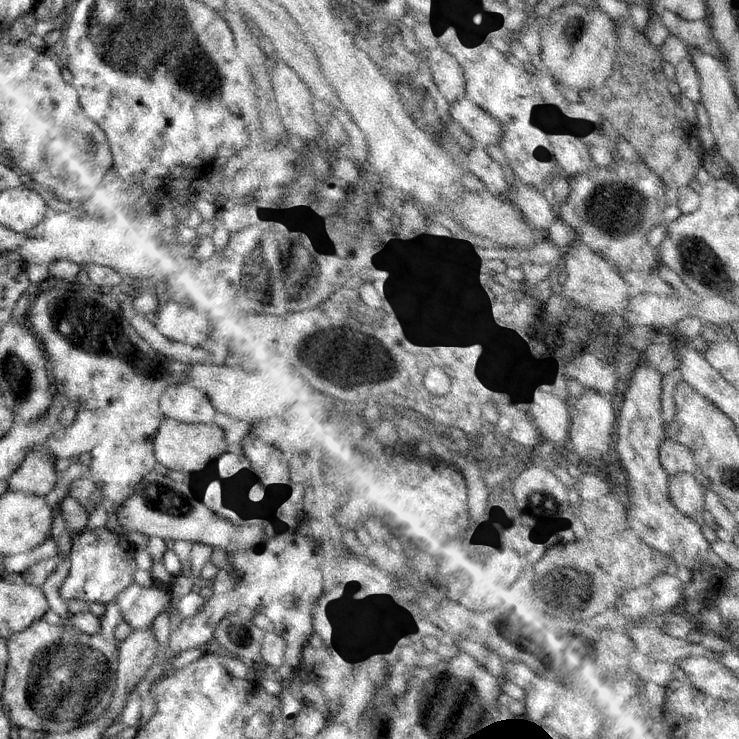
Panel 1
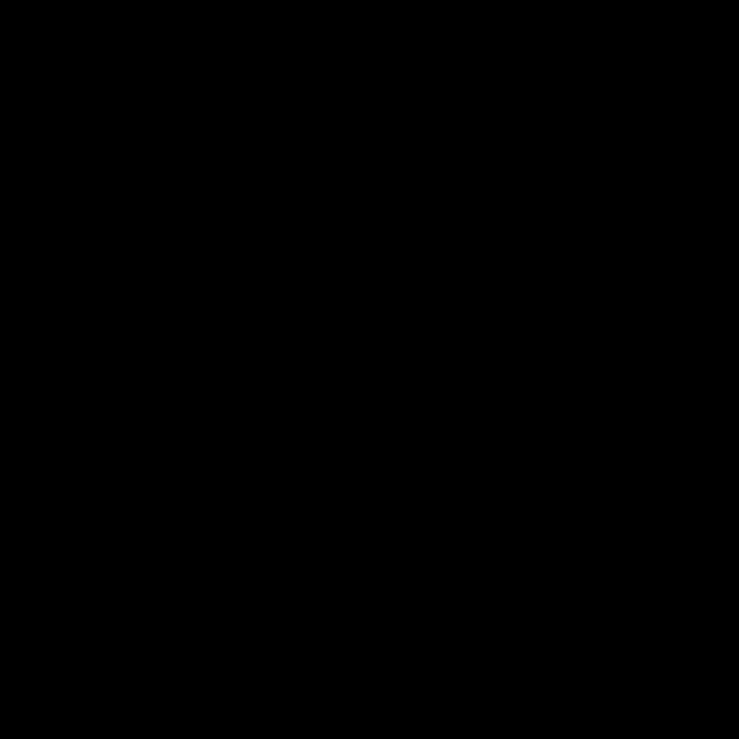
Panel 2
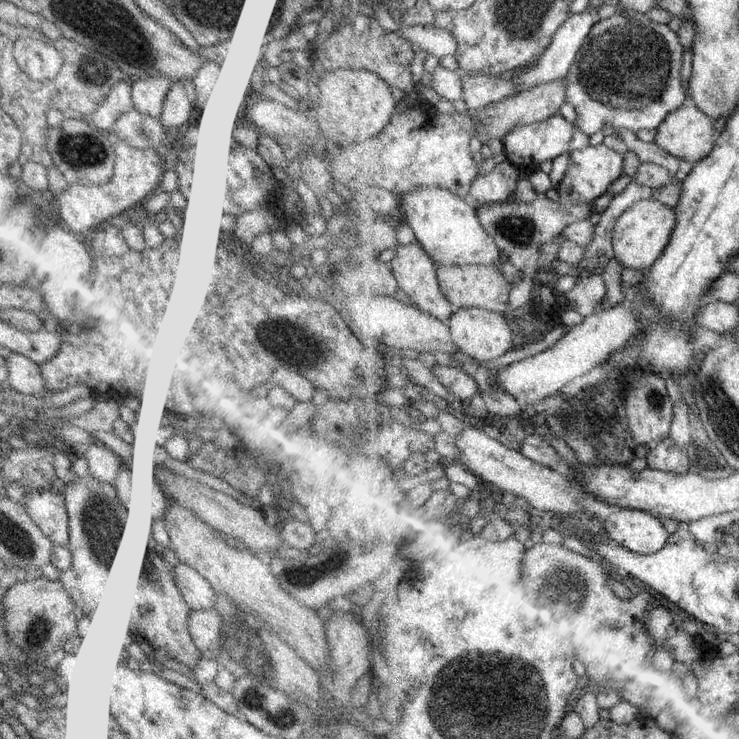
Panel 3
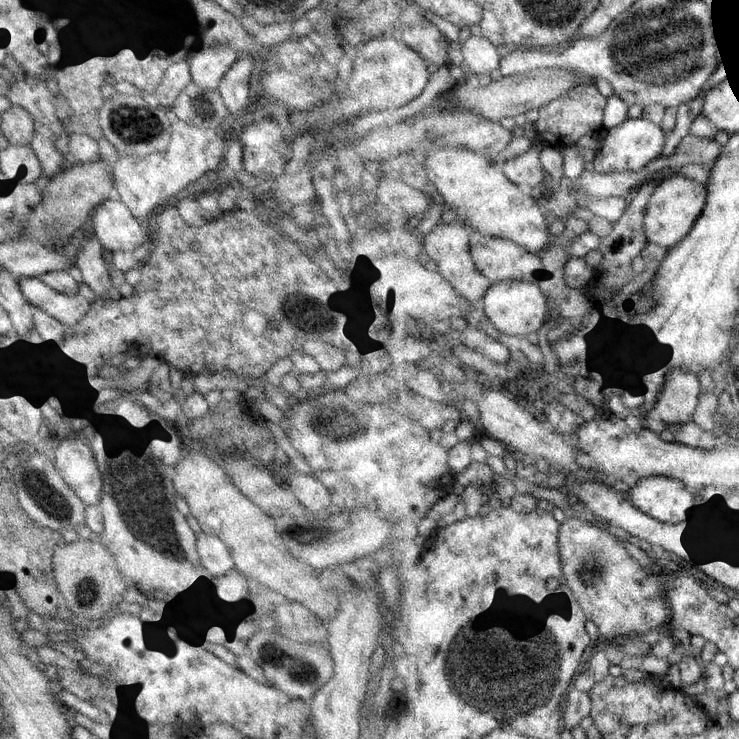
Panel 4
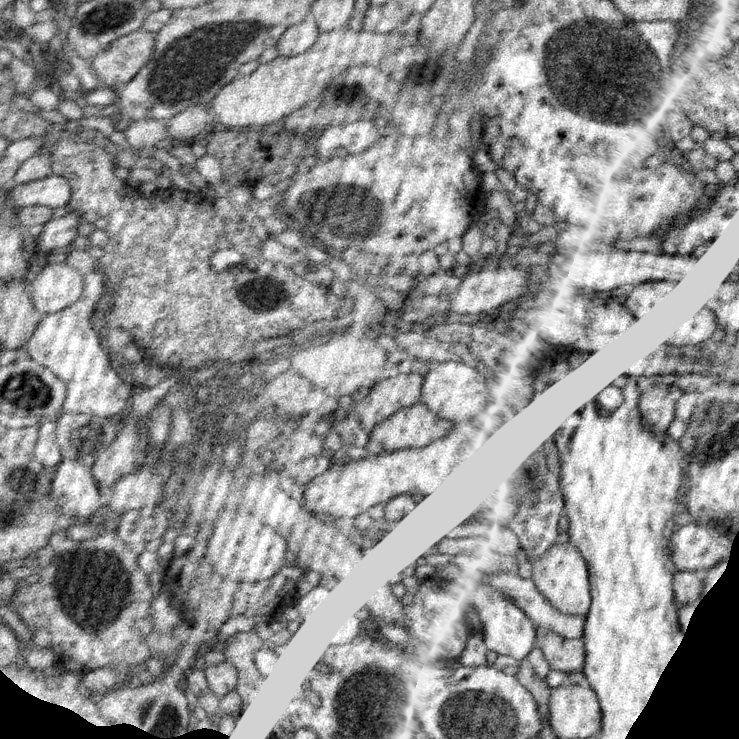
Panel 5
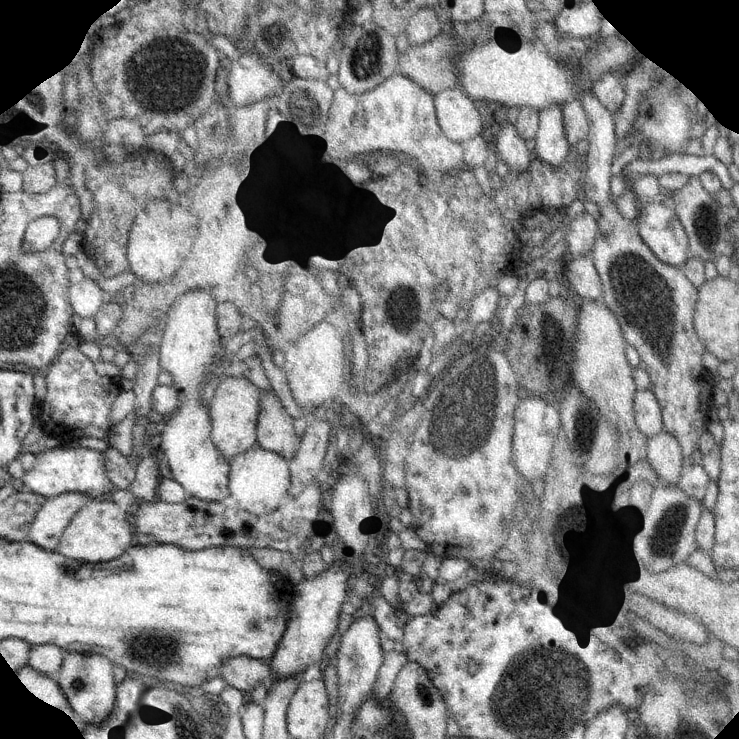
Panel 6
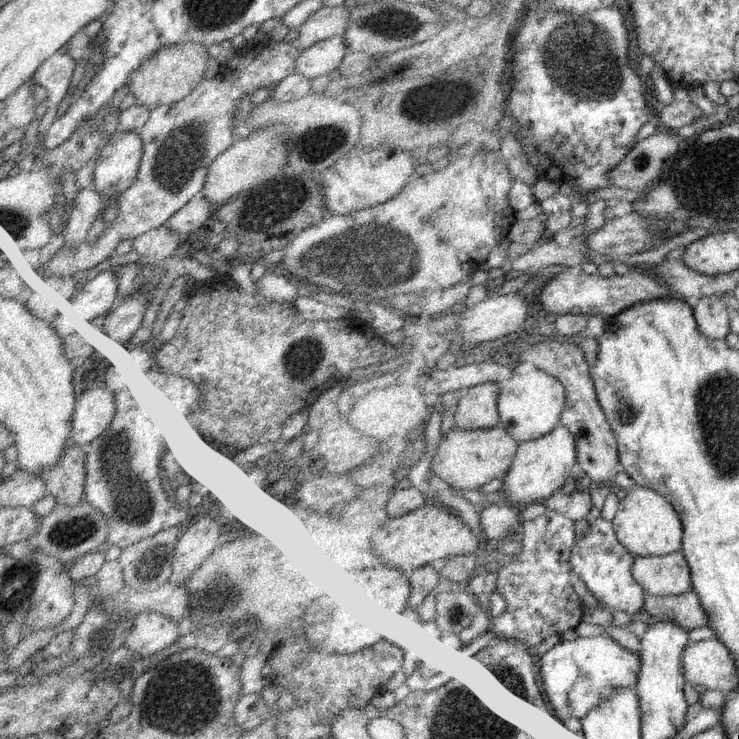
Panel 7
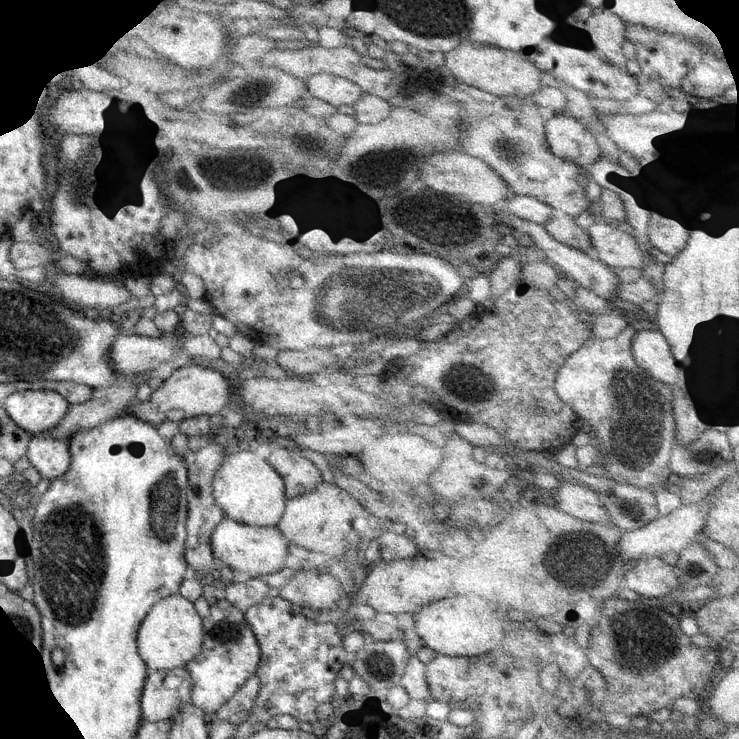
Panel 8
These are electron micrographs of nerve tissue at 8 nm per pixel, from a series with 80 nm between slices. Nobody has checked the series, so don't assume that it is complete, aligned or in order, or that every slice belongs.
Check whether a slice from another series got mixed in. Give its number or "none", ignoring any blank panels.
none

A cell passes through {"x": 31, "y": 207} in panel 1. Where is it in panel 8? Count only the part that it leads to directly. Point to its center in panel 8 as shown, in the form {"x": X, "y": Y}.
{"x": 33, "y": 412}

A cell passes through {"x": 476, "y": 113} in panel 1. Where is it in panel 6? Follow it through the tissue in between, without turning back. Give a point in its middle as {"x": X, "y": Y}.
{"x": 648, "y": 408}

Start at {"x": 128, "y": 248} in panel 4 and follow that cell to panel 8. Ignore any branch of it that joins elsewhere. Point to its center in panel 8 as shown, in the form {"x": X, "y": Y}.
{"x": 652, "y": 350}

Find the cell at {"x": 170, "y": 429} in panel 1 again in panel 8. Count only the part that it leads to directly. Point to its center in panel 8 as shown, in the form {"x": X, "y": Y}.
{"x": 326, "y": 520}

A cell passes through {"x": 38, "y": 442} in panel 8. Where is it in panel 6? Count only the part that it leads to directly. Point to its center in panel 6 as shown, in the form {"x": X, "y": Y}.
{"x": 242, "y": 673}

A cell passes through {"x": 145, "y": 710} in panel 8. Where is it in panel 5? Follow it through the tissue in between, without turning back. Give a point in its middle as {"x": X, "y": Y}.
{"x": 527, "y": 595}

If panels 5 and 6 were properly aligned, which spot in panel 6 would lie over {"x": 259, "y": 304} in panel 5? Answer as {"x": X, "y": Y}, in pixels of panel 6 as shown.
{"x": 393, "y": 310}

